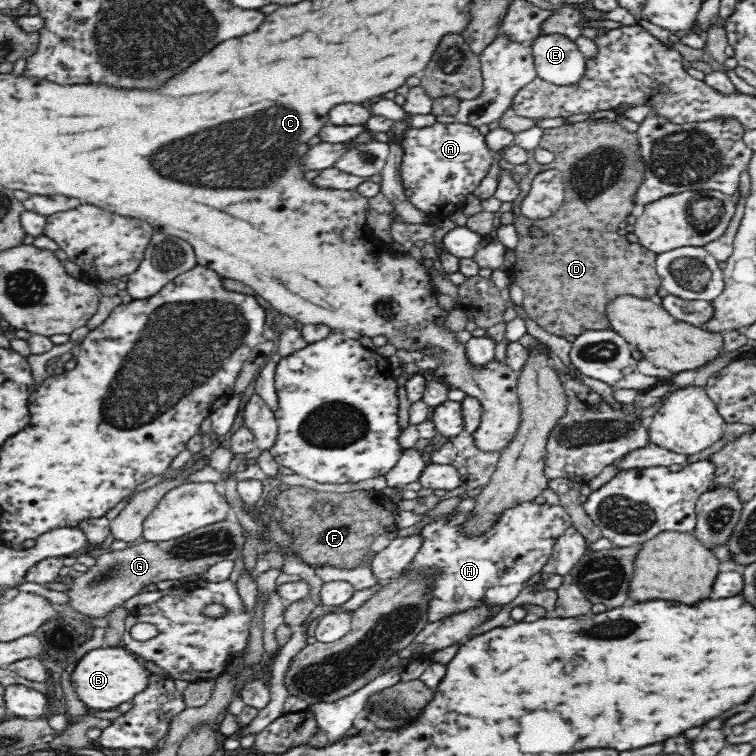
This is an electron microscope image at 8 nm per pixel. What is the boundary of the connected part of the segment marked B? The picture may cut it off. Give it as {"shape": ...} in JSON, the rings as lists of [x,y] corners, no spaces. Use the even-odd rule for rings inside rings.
{"shape":[[[103,646],[87,652],[79,660],[71,676],[72,685],[79,700],[84,702],[86,708],[91,711],[112,710],[120,704],[132,700],[139,692],[142,692],[149,683],[149,672],[142,666],[133,653],[128,653],[124,646],[110,648]]]}

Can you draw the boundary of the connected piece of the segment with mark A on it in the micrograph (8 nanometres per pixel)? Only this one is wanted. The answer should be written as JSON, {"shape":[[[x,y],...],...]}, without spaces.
{"shape":[[[434,121],[422,128],[405,128],[397,144],[403,150],[400,178],[412,204],[429,214],[435,221],[452,219],[460,213],[464,197],[472,194],[487,174],[496,155],[490,153],[485,137],[469,124]]]}

